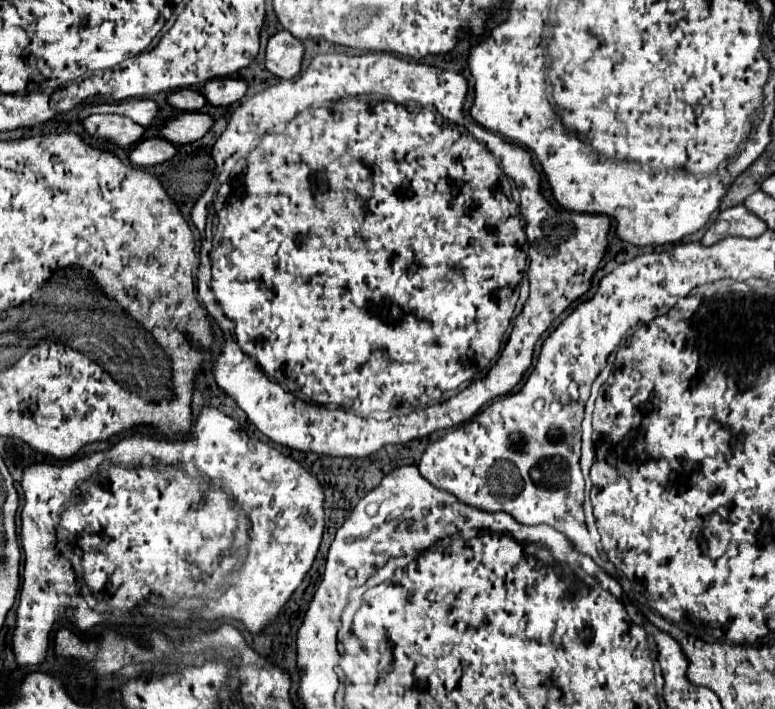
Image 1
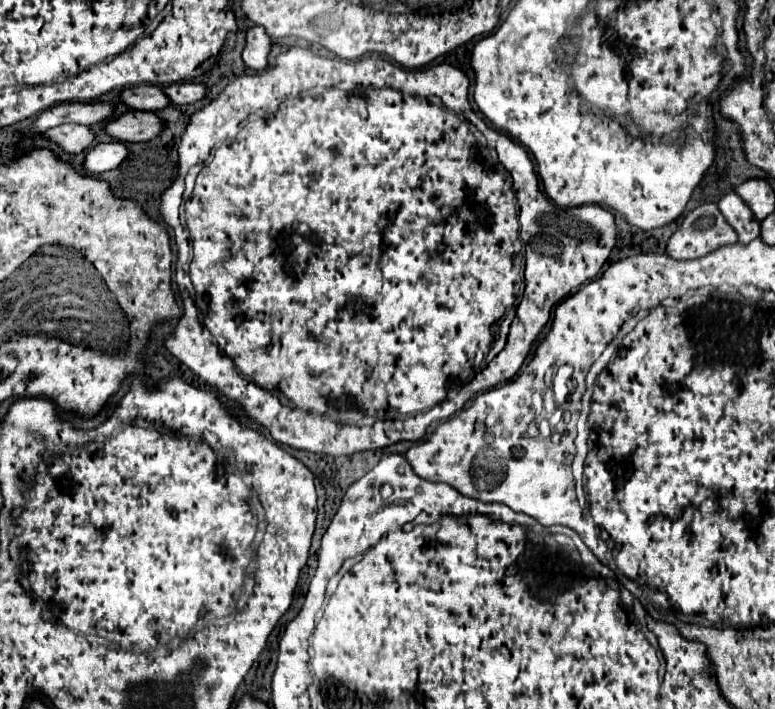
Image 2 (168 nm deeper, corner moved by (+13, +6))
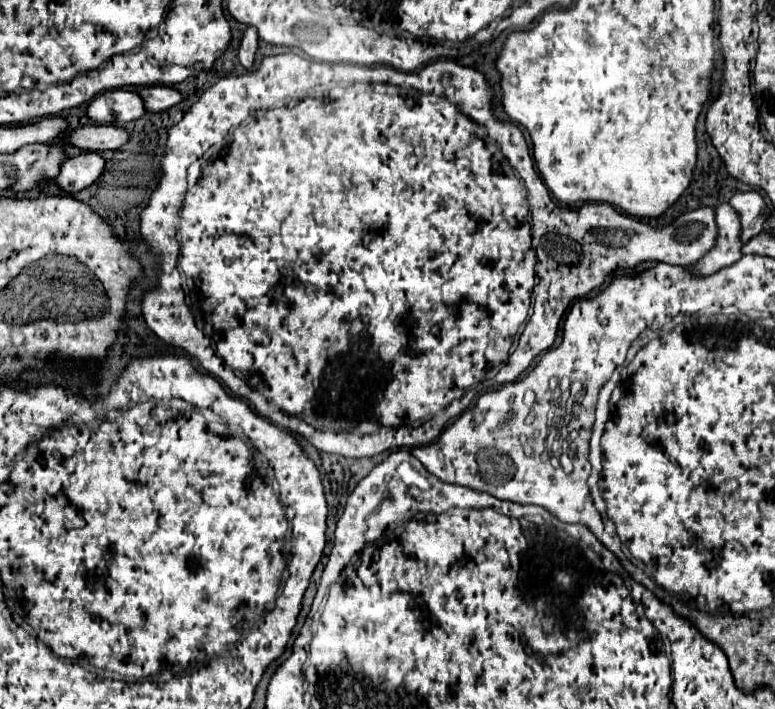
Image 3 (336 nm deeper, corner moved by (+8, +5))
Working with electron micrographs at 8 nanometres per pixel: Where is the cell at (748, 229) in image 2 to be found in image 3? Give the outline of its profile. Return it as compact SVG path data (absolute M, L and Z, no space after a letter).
M721 203L715 207L715 221L717 221L717 243L715 247L703 257L703 261L697 261L695 265L687 267L693 275L713 275L717 269L729 267L735 261L741 259L741 223L735 215L733 207L729 203Z

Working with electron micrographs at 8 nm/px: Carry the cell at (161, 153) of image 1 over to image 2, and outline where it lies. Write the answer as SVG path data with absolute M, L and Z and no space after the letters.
M108 142L108 144L96 144L88 150L86 156L86 172L88 174L102 174L106 170L116 168L124 158L130 156L130 146L122 142Z

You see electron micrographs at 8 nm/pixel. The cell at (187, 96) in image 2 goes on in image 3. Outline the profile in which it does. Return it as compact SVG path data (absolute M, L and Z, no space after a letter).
M147 87L147 89L137 89L139 97L143 97L145 101L145 111L165 111L173 105L177 105L183 97L179 91L169 89L169 87Z

